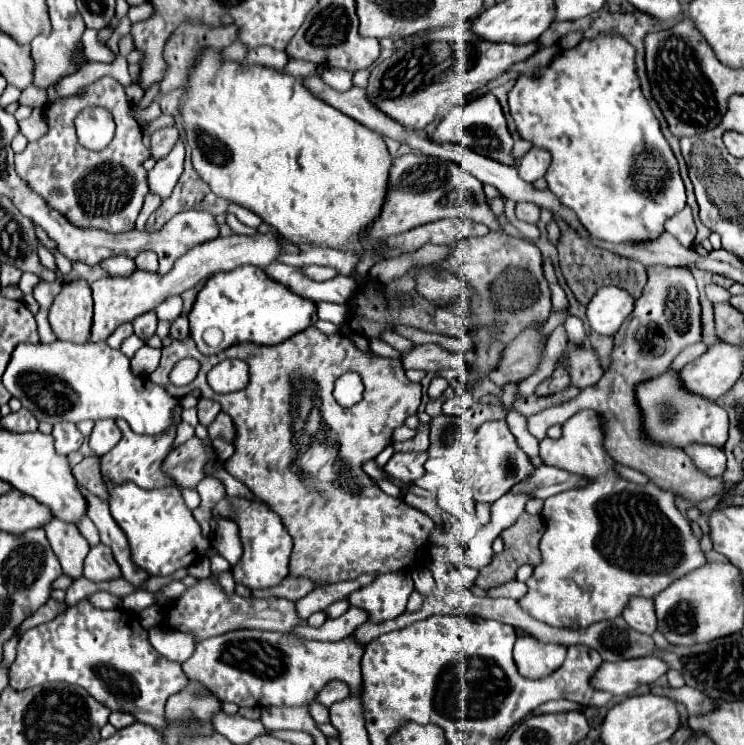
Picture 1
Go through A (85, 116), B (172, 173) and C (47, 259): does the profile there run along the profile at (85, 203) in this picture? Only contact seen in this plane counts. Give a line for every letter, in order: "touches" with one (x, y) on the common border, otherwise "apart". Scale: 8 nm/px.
A: touches (76, 132)
B: touches (147, 181)
C: apart

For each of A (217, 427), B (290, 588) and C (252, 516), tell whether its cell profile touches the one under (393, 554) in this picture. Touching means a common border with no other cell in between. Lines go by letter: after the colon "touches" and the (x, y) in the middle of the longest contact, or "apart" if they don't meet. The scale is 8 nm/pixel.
A: touches (232, 423)
B: touches (307, 578)
C: touches (284, 527)

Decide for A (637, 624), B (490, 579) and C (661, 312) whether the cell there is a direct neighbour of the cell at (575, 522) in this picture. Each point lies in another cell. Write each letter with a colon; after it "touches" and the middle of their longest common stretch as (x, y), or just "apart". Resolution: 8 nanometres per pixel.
A: touches (631, 598)
B: touches (540, 540)
C: touches (601, 429)

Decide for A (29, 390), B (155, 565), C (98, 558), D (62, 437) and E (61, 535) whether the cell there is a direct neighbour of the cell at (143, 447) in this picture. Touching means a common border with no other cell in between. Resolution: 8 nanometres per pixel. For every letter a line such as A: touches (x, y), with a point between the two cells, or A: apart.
A: touches (142, 434)
B: touches (134, 483)
C: apart
D: apart
E: apart

